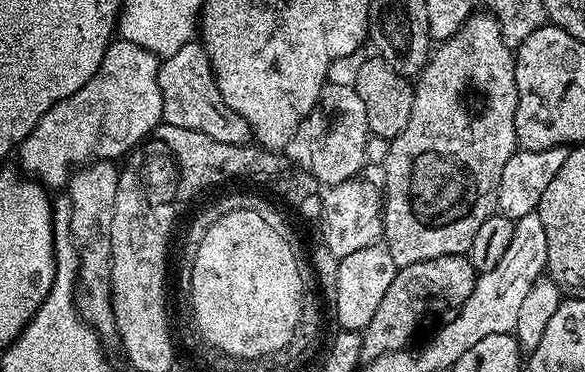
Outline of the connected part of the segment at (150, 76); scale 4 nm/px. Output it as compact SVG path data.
M125 39L111 40L96 75L92 75L92 79L88 79L88 83L84 83L80 91L68 95L68 99L57 101L40 119L36 128L26 136L16 153L22 159L21 168L33 180L54 190L61 185L63 188L69 182L72 170L83 163L95 159L125 158L129 149L137 150L163 124L162 96L158 82L159 64L159 57L151 49Z

